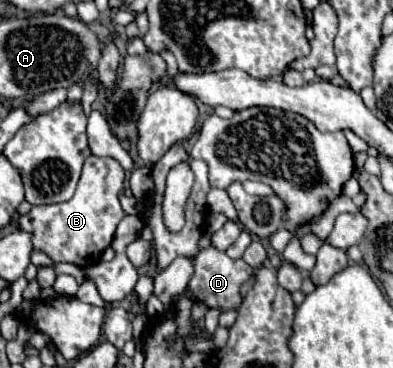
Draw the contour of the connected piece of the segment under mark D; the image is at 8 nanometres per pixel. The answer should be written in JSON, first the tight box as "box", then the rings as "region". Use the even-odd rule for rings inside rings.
{"box":[187,247,253,311],"region":[[[205,247],[193,259],[193,277],[187,285],[187,291],[191,293],[193,301],[205,303],[209,309],[219,309],[219,311],[237,309],[243,301],[239,289],[251,277],[251,273],[253,269],[243,259],[231,259],[215,247]]]}

